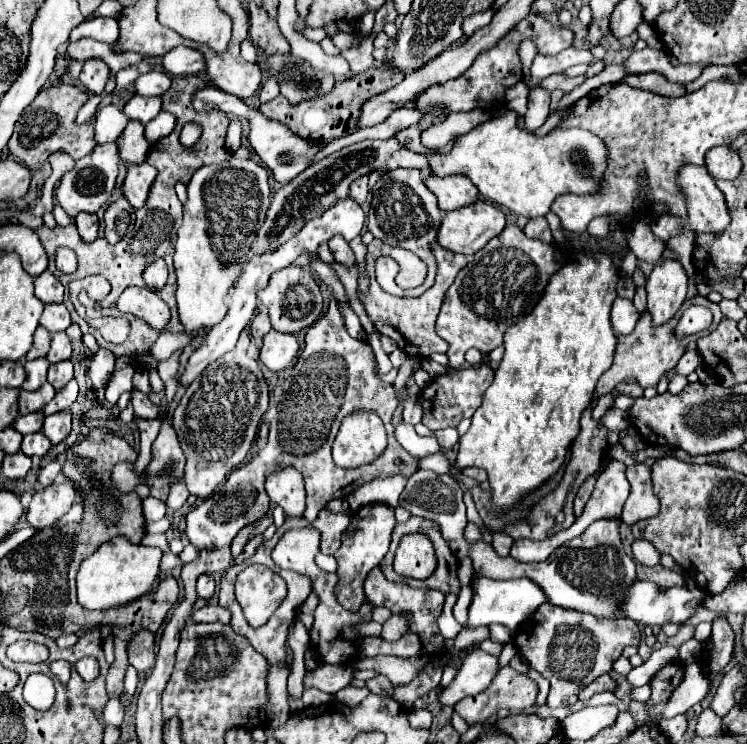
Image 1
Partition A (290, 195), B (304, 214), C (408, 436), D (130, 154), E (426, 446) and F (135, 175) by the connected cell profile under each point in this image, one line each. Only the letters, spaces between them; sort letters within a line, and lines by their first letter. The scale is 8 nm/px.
A B
C E
D
F

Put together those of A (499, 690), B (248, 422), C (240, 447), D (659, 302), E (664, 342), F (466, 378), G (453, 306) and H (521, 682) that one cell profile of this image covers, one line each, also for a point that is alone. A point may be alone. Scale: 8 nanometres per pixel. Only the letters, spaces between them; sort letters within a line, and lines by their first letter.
A H
B C
D
E
F
G

